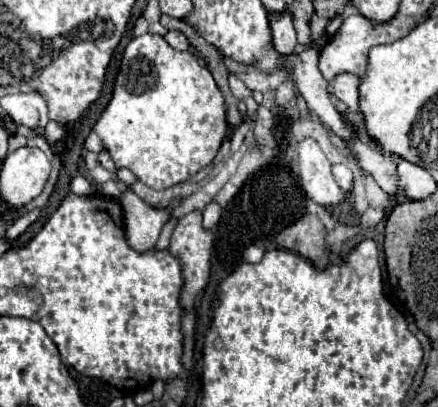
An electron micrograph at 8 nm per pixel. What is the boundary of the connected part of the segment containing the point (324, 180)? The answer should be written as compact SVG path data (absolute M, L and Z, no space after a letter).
M312 138L300 142L300 180L306 196L320 206L338 206L346 198L332 176L332 164Z

